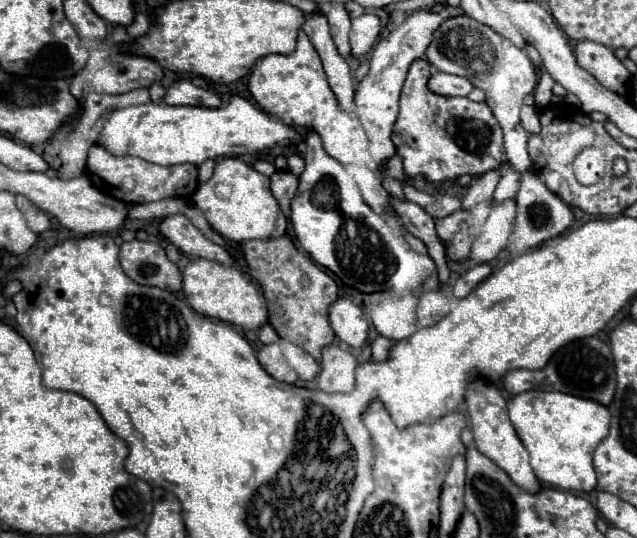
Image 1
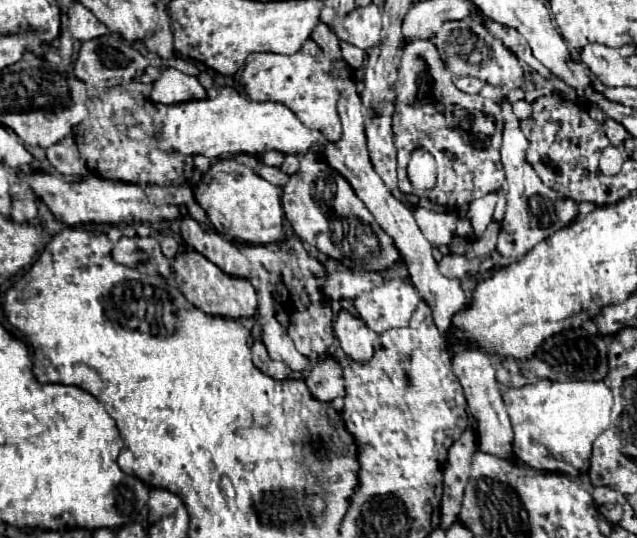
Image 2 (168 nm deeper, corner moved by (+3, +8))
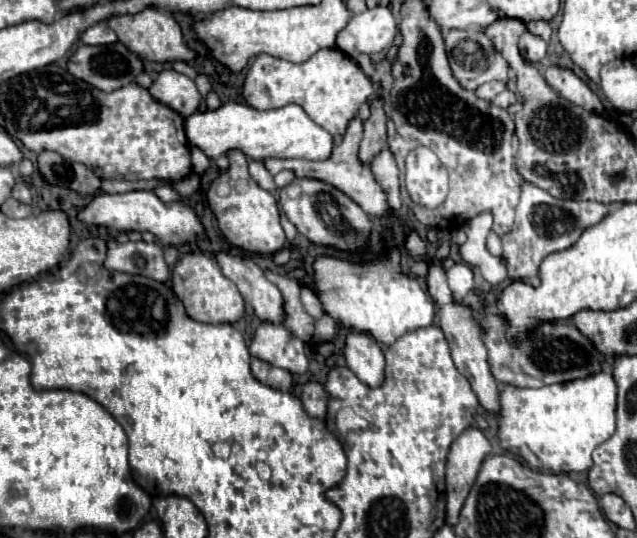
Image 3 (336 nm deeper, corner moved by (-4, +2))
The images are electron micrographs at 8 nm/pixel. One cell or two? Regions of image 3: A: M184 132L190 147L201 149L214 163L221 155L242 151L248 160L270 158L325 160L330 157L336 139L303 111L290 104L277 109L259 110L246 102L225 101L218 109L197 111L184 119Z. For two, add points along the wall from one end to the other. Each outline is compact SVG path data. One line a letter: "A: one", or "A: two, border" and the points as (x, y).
A: one

